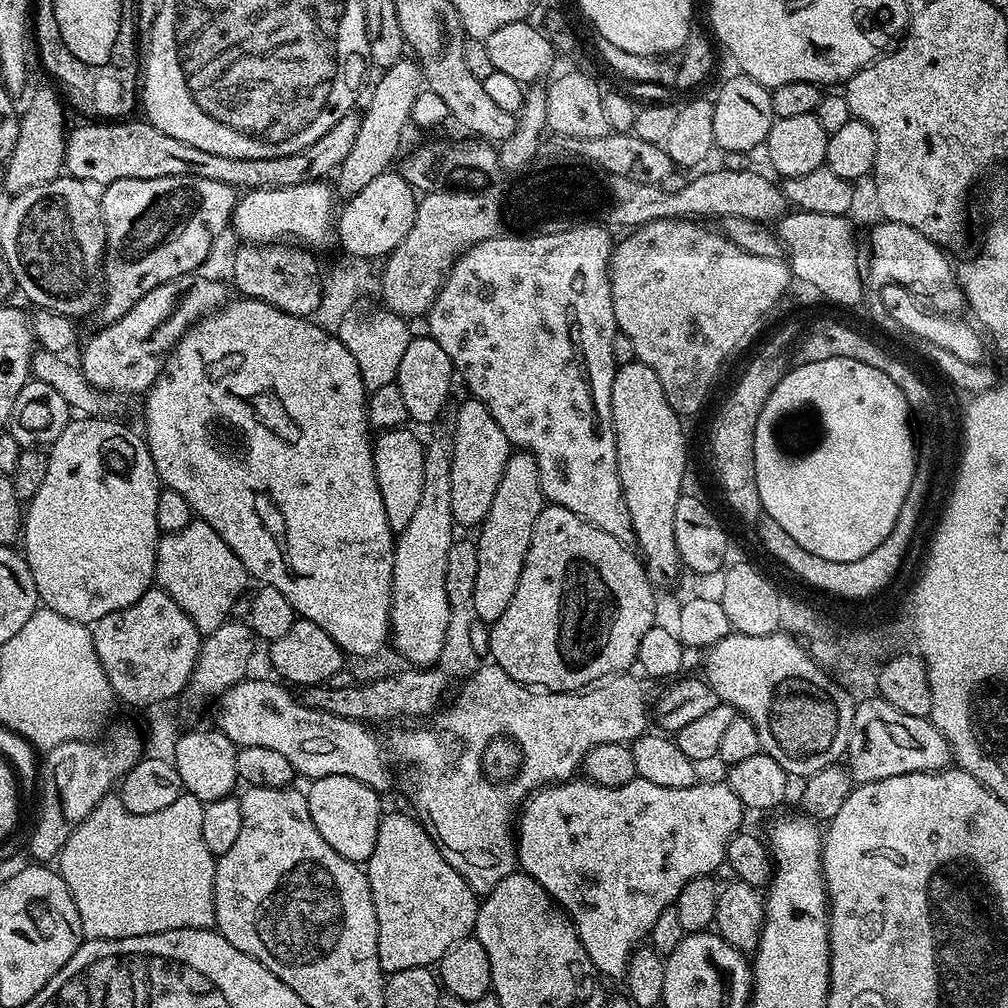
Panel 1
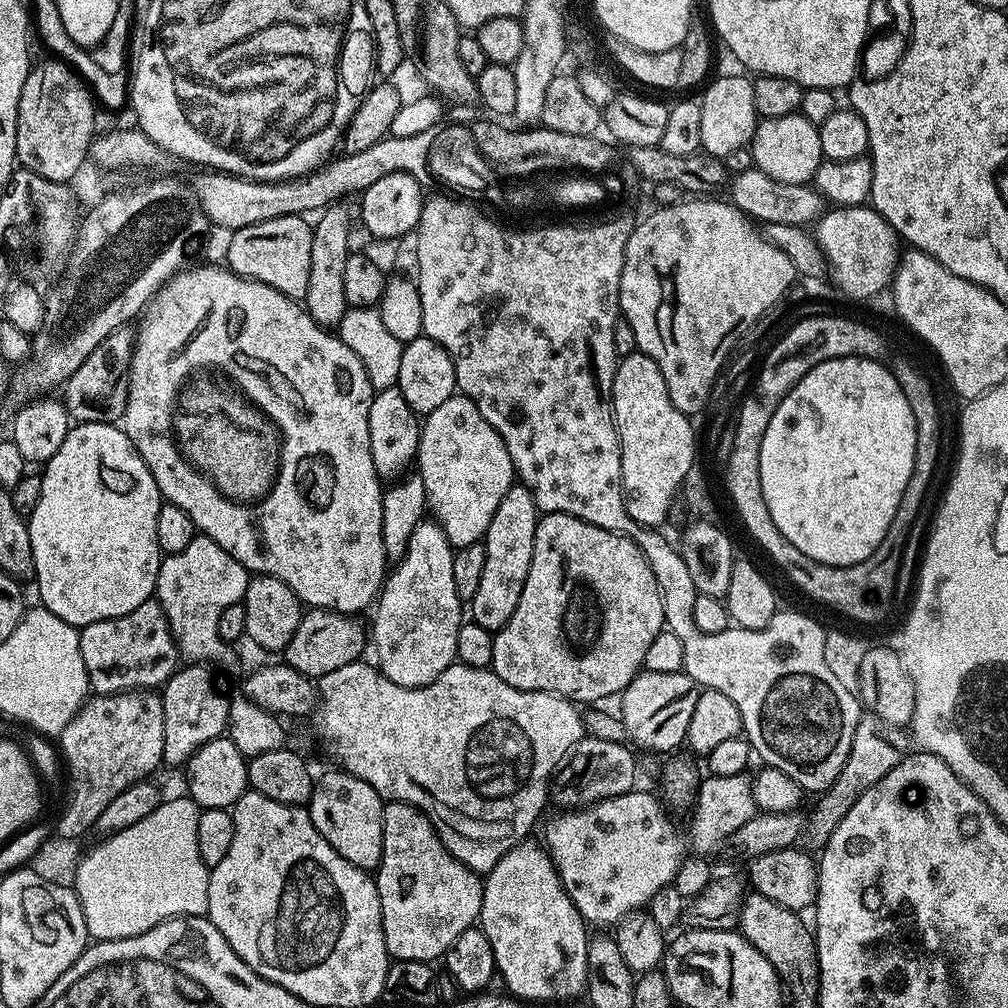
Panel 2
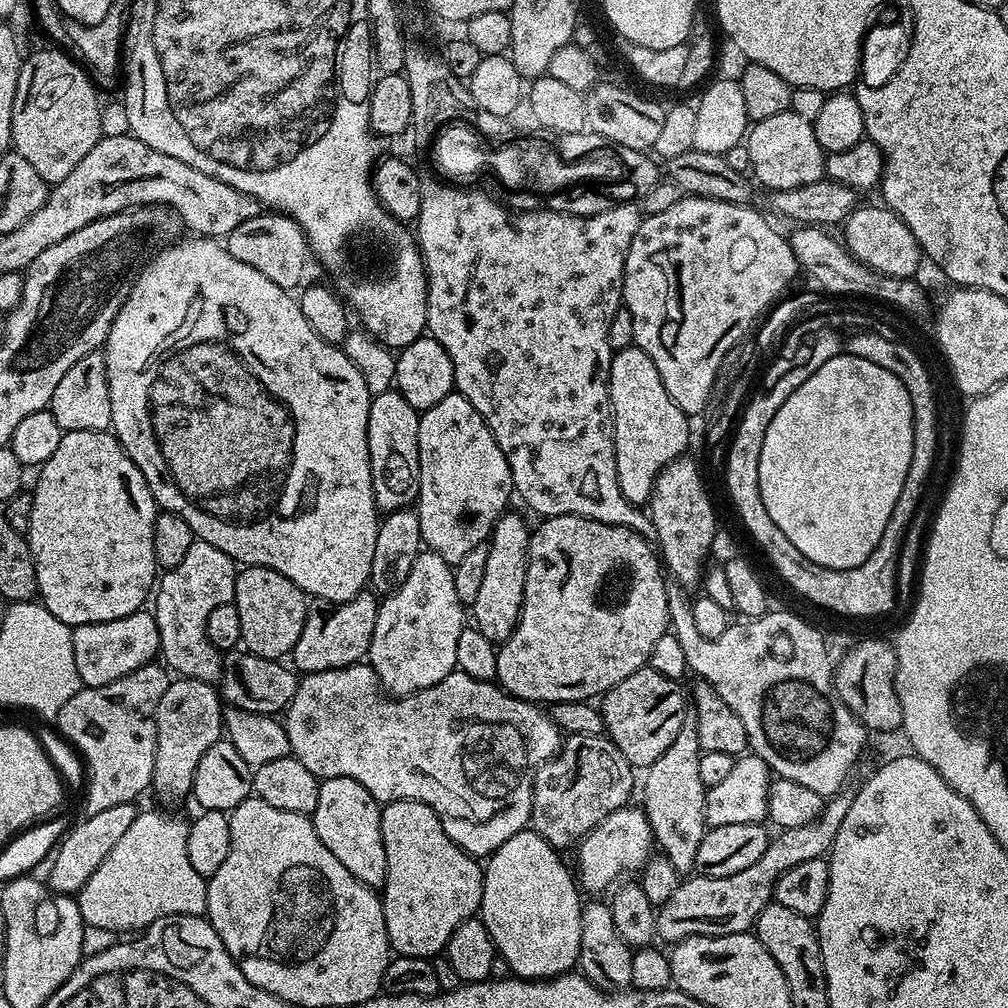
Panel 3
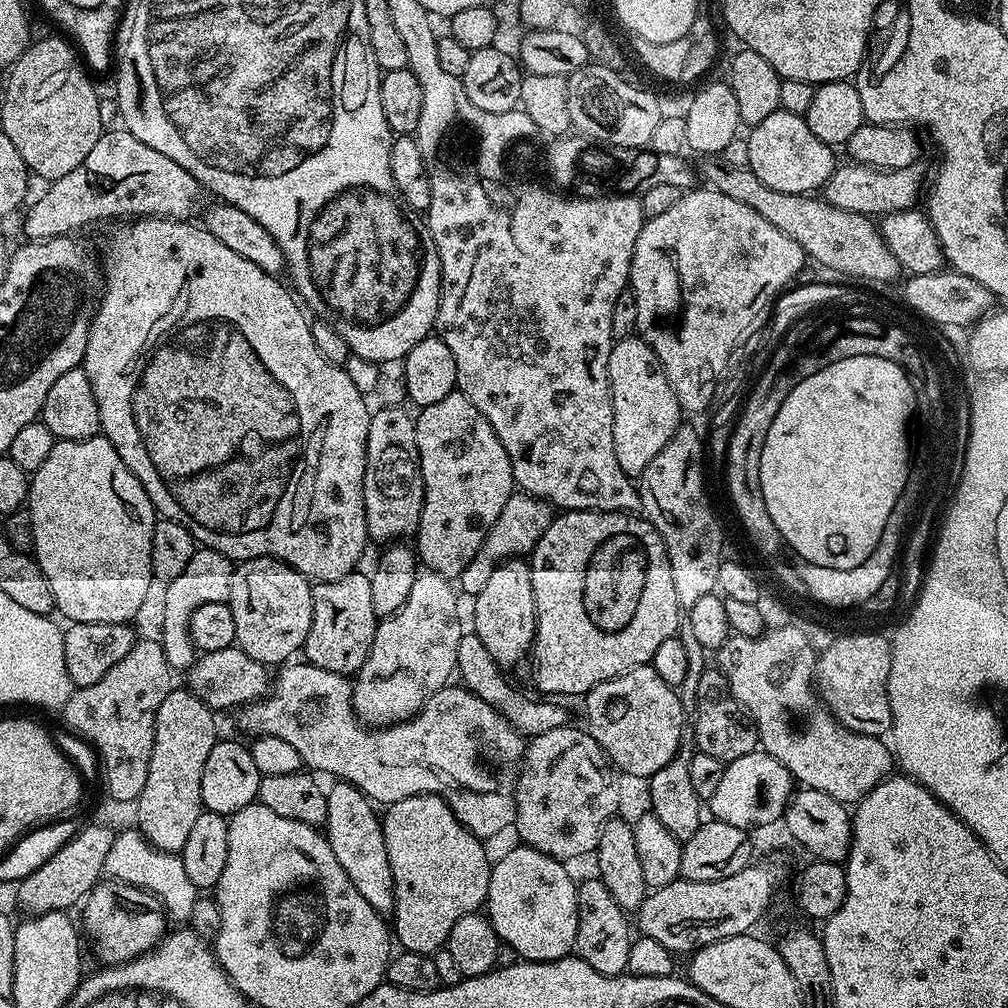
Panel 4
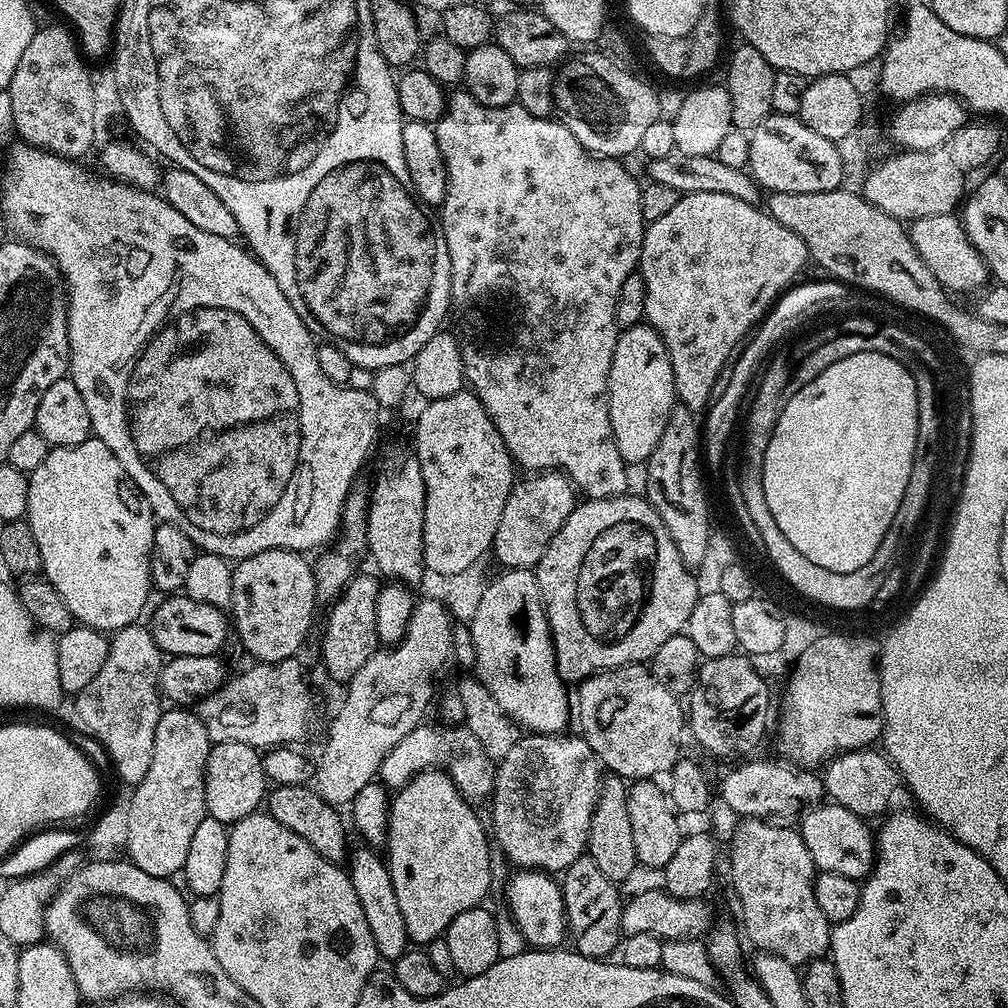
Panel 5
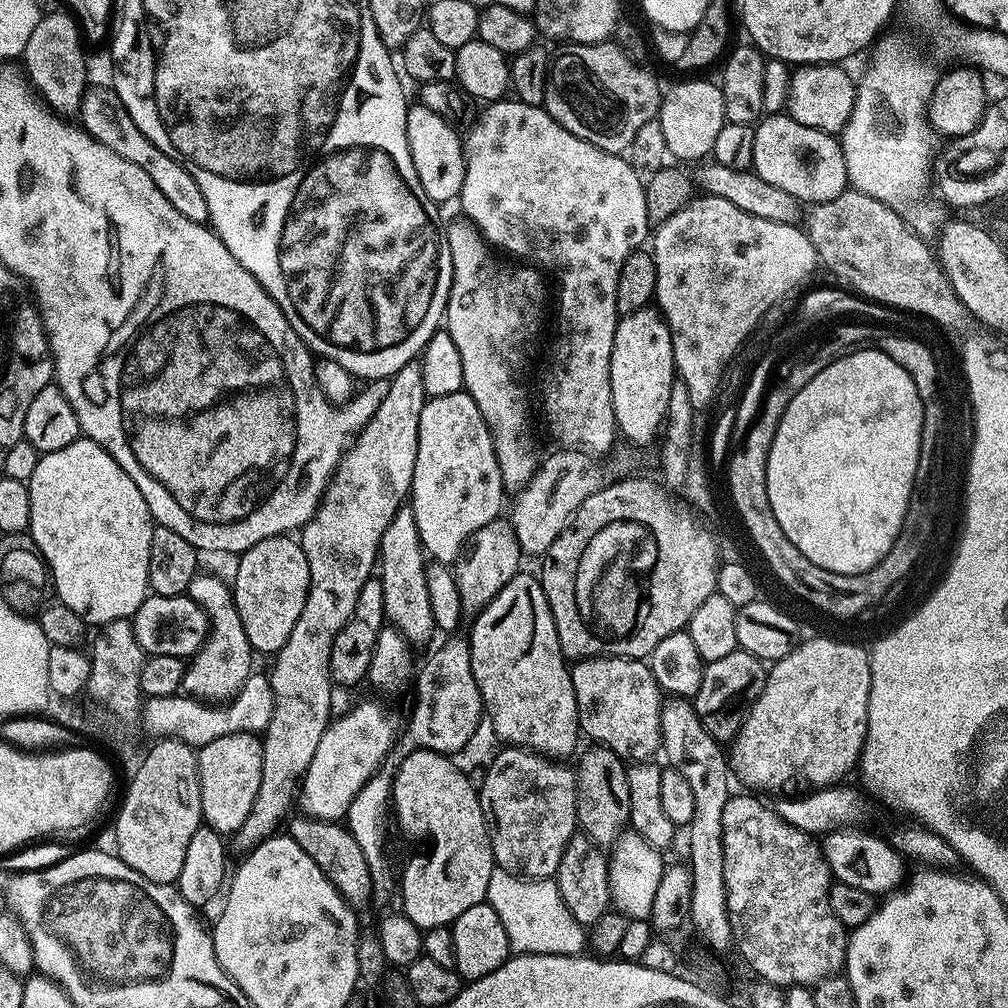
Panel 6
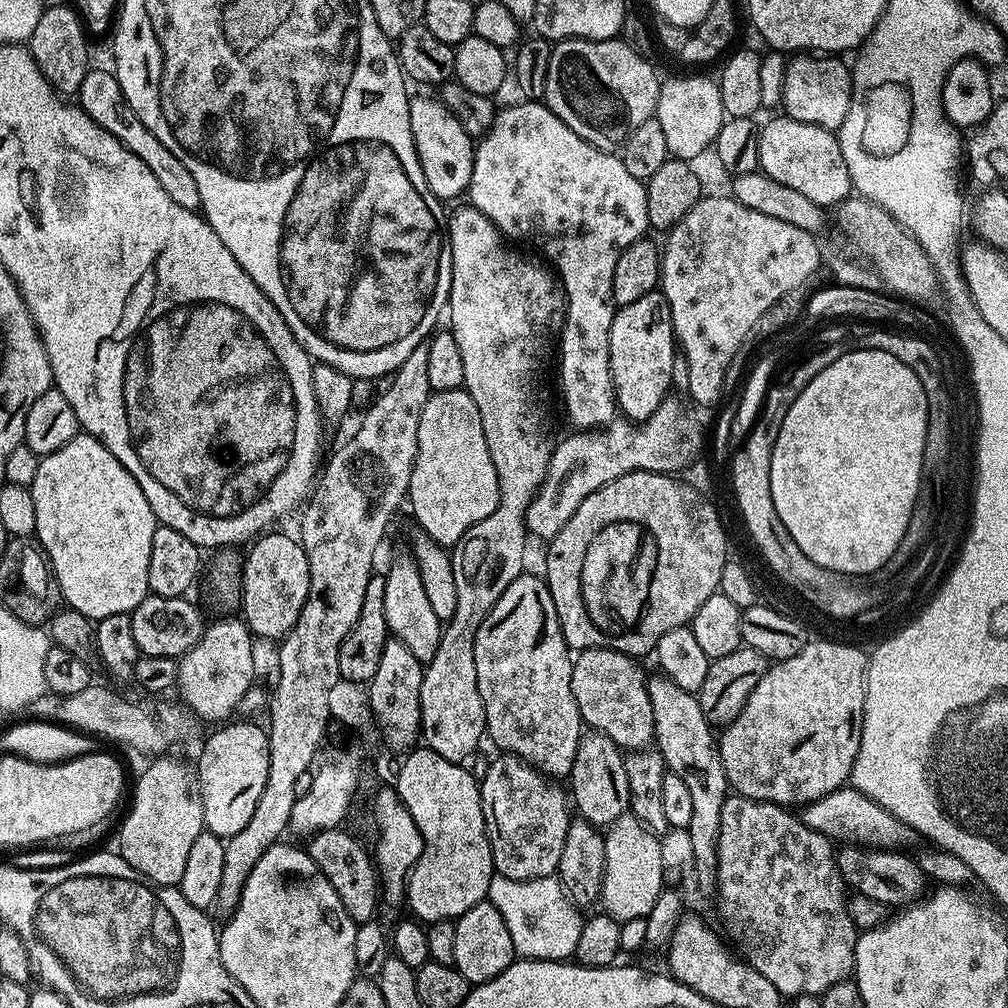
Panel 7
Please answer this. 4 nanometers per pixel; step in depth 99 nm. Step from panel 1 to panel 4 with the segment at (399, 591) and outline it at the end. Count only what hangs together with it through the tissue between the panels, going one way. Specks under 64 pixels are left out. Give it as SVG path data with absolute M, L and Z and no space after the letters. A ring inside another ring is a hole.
M425 571L417 575L414 587L410 589L410 598L402 602L402 610L377 623L374 646L360 671L355 673L352 686L352 709L365 726L387 726L412 719L432 695L446 687L451 681L448 679L453 679L462 635L456 621L456 596L457 589L449 577Z

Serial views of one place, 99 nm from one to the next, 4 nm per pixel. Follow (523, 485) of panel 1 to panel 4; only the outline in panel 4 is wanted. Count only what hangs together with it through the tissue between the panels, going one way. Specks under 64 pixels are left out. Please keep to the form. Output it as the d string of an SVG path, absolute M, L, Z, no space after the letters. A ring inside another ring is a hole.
M523 559L505 560L490 574L486 586L474 597L472 624L474 635L490 650L490 658L505 670L511 670L520 659L532 650L532 639L536 637L536 607L531 567Z

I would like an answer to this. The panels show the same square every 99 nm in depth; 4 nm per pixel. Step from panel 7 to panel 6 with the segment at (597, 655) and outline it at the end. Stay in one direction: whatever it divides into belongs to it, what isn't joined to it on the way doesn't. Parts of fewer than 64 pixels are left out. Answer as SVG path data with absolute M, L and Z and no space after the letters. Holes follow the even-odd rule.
M590 656L575 661L570 671L580 730L592 739L593 745L608 748L625 762L648 762L655 752L661 751L662 693L651 667L643 659Z

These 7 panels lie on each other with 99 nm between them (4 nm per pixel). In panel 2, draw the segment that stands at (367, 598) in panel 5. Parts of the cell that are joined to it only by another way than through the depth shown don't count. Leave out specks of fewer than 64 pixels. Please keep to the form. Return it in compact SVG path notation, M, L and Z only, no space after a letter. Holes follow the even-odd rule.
M313 608L305 611L298 622L298 630L294 630L294 638L290 638L290 642L282 653L283 663L291 666L294 670L298 670L304 676L319 678L330 674L330 670L339 670L341 666L350 666L350 662L361 659L365 654L364 640L366 644L366 628L359 624L359 619L345 616L343 613L337 613L326 608Z

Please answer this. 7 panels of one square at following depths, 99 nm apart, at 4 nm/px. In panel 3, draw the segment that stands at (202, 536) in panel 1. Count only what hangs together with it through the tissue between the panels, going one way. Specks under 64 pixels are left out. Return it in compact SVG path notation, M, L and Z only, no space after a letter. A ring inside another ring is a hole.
M193 539L186 558L182 558L178 566L167 569L159 577L154 588L154 615L158 622L160 639L159 655L177 677L211 684L221 681L226 664L220 660L212 660L211 654L204 652L210 648L207 619L215 607L235 601L237 571L236 561L218 550L218 546L210 546L210 542L205 540Z

